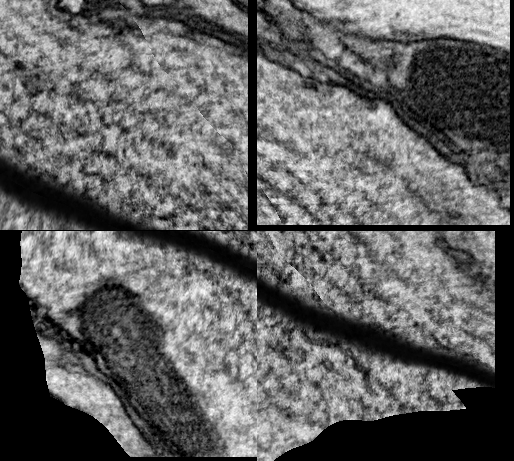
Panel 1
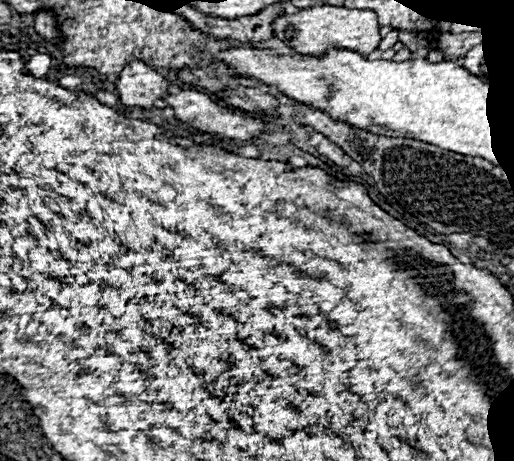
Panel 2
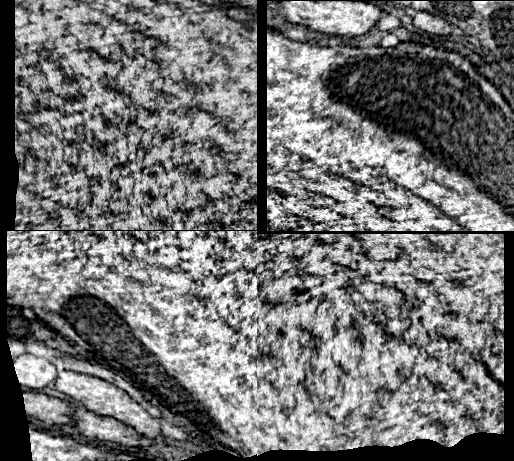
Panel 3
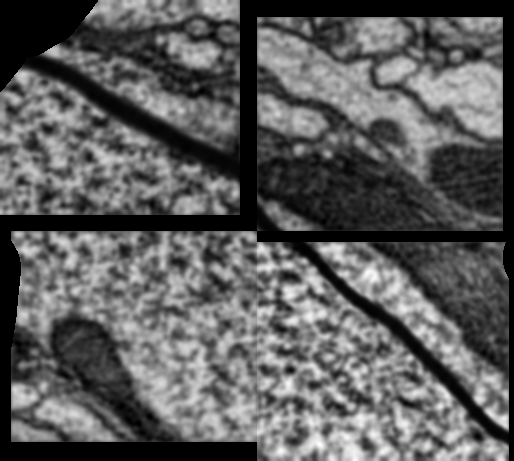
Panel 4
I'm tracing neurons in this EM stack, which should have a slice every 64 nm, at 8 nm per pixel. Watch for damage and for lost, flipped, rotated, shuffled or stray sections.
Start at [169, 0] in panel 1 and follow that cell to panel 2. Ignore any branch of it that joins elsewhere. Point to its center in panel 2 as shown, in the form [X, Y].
[138, 86]

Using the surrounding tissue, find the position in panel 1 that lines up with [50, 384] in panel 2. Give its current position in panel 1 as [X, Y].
[160, 288]

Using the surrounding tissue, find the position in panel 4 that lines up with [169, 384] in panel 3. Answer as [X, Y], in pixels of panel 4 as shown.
[148, 411]

